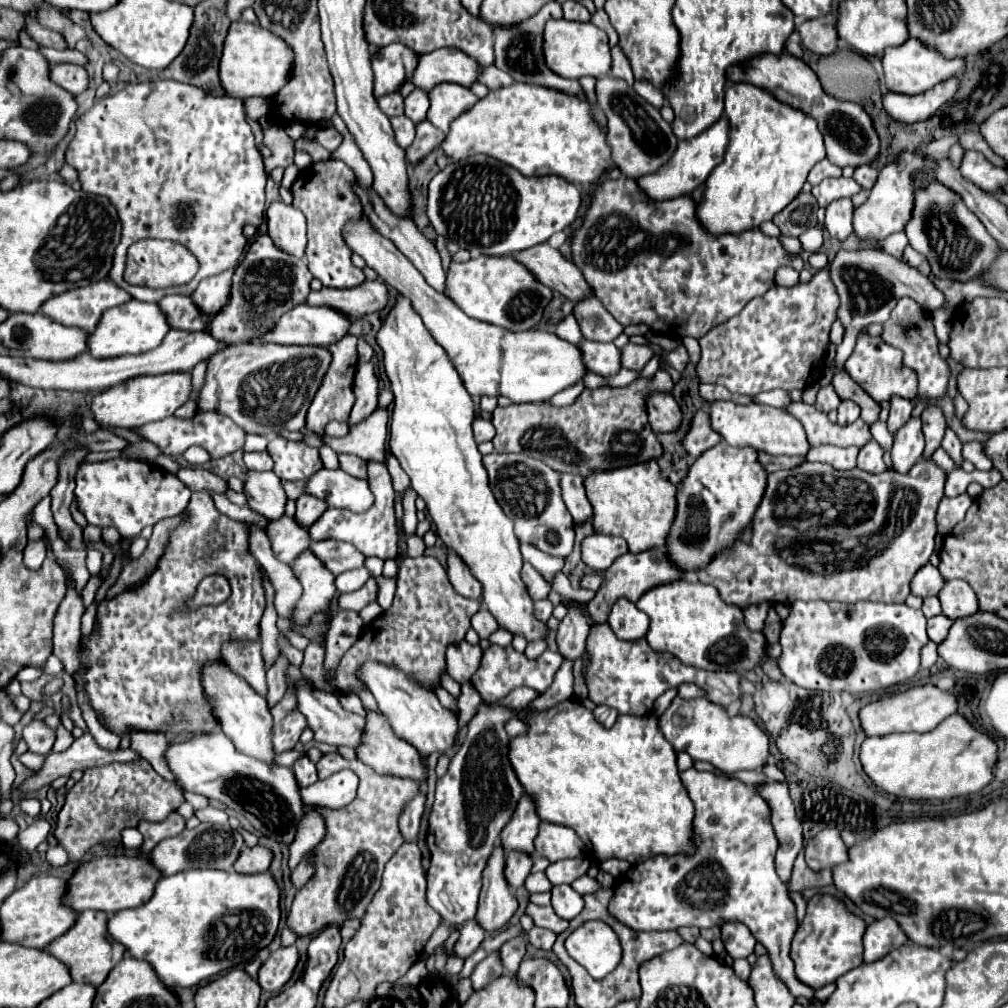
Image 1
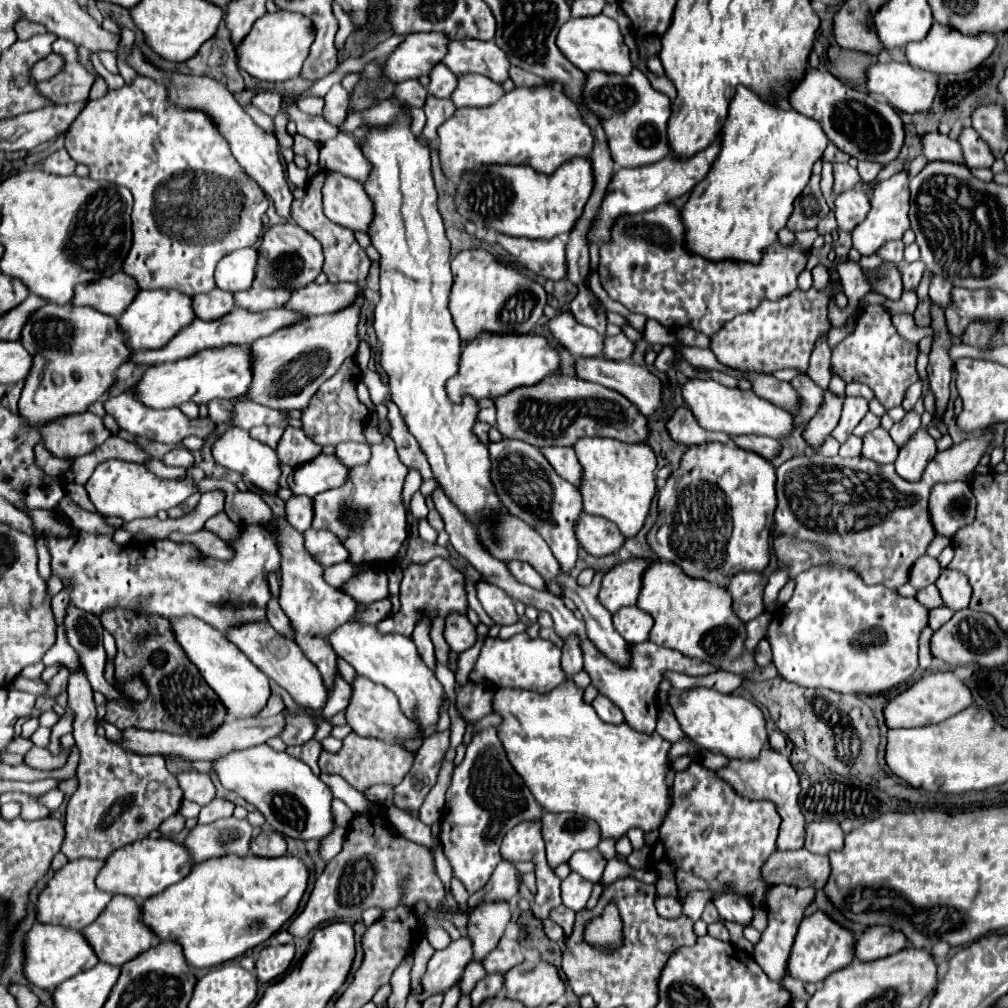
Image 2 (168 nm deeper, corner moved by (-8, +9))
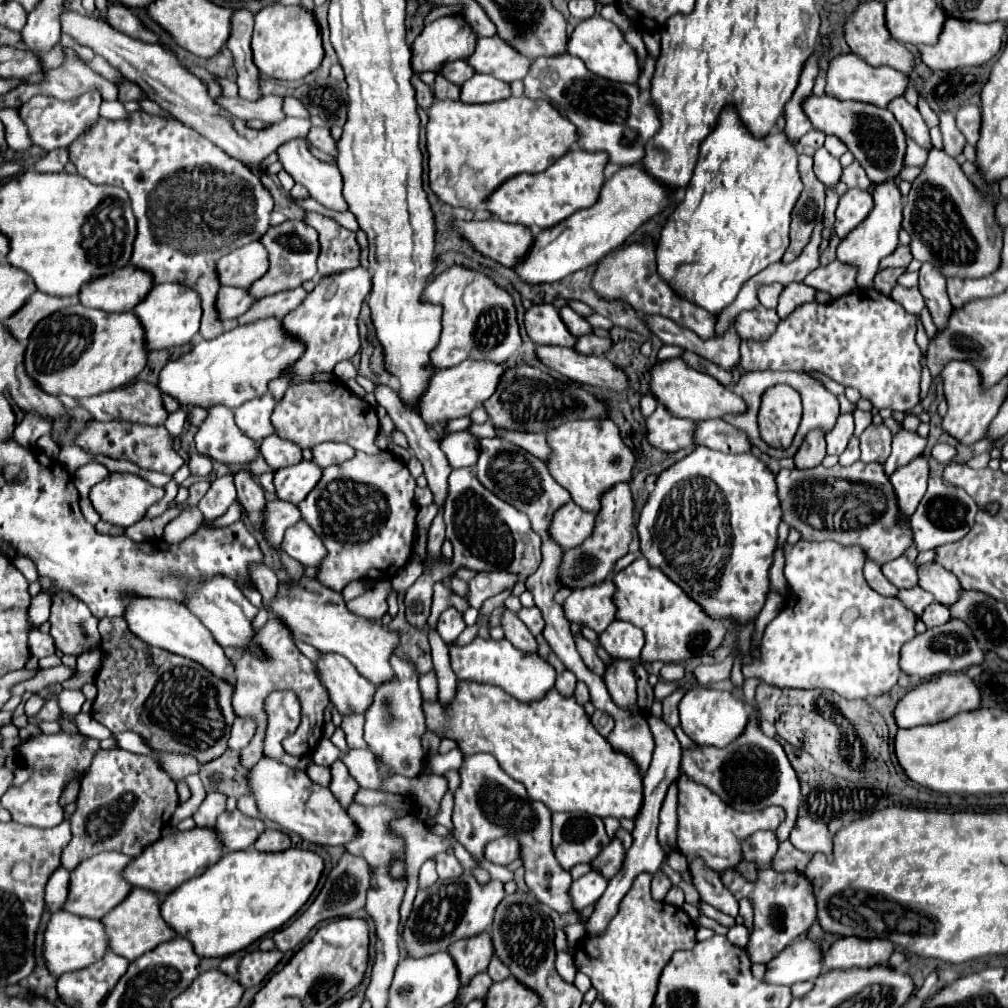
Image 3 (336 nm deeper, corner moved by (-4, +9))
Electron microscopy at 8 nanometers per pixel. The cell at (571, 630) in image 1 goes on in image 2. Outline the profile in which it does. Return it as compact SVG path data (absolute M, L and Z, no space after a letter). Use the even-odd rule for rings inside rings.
M570 636L570 640L564 640L562 670L566 672L566 676L574 676L578 670L582 670L582 648L578 636Z

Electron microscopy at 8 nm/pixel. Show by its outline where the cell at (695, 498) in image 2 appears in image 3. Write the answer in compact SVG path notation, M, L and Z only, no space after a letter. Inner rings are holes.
M696 446L692 454L666 468L654 492L640 510L636 524L640 550L644 558L660 568L674 584L678 584L698 606L716 620L734 620L748 624L760 614L770 592L768 570L772 554L778 546L778 524L782 510L778 502L778 488L774 472L754 454L724 454L706 446Z

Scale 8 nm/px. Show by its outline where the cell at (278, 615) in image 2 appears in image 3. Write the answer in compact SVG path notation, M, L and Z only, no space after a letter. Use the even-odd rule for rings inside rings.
M250 564L250 580L254 582L256 590L262 594L264 604L268 606L270 600L276 598L278 592L278 578L270 566L262 564Z

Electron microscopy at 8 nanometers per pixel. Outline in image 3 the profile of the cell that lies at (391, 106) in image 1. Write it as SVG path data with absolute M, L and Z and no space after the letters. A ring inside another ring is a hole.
M418 74L412 78L412 84L414 84L414 88L416 88L416 100L418 100L418 106L422 106L424 110L428 110L428 108L434 104L434 100L436 100L432 88L430 88L428 84L424 84L424 82L420 80Z

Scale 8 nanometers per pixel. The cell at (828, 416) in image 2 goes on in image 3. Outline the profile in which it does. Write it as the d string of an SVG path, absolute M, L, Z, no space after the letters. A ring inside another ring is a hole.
M812 430L806 436L806 442L798 448L796 456L794 456L794 464L796 468L816 468L826 456L826 442L824 442L824 432Z

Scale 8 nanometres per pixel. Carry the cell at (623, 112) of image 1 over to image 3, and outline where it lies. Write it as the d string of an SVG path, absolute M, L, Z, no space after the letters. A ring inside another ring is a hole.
M568 52L550 58L534 60L530 72L524 78L524 94L530 100L548 100L564 118L574 122L578 134L578 146L586 152L606 150L610 162L638 164L644 158L646 142L658 132L660 118L650 102L640 100L636 84L622 84L600 78L592 74L582 60L570 56Z

